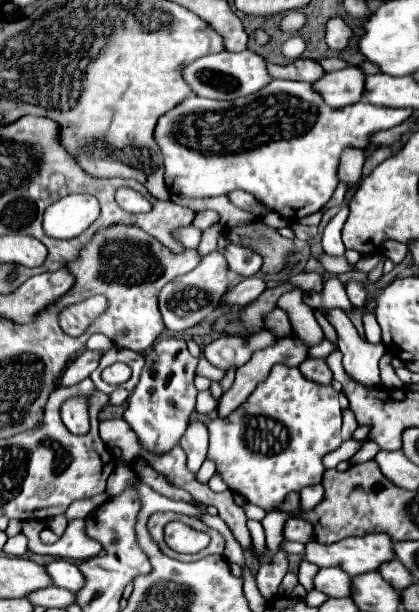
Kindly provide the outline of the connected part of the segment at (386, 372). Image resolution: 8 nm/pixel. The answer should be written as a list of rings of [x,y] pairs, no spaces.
[[[389,354],[383,356],[383,360],[379,362],[379,368],[381,368],[381,380],[383,380],[383,386],[387,386],[389,390],[401,388],[399,378],[395,376],[395,370],[393,370],[393,366],[391,366],[391,356],[389,356]]]

